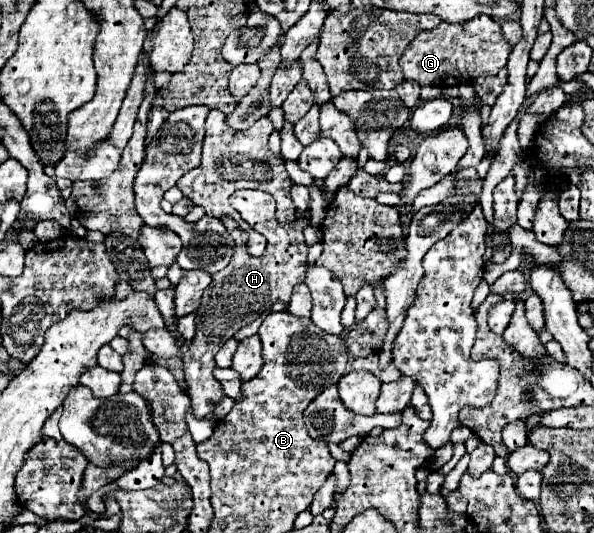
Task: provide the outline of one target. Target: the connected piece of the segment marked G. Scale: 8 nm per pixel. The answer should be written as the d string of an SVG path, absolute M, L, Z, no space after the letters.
M478 16L470 22L442 22L438 28L418 32L414 42L410 42L410 46L404 50L400 66L406 80L414 80L420 86L434 84L446 88L466 84L482 74L498 74L506 66L510 50L512 48L504 40L500 24L490 16Z

